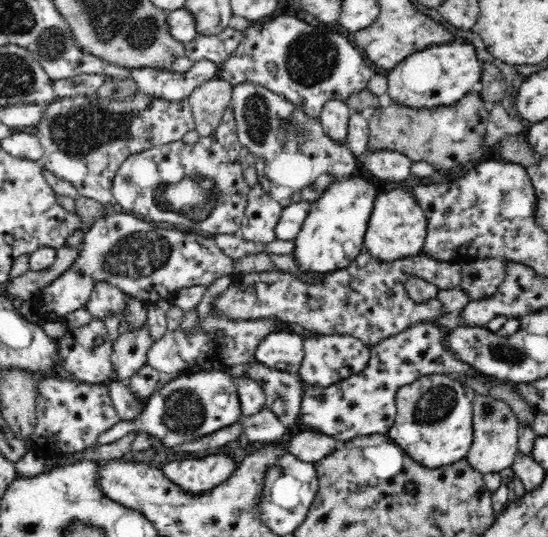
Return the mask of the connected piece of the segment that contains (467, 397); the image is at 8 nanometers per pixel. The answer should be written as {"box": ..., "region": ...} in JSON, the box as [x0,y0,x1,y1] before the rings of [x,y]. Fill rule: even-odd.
{"box":[388,374,475,468],"region":[[[446,374],[422,376],[416,381],[398,388],[395,394],[397,414],[394,425],[389,429],[388,436],[392,438],[414,461],[424,467],[437,468],[467,457],[473,442],[473,399],[475,391],[450,379]]]}

